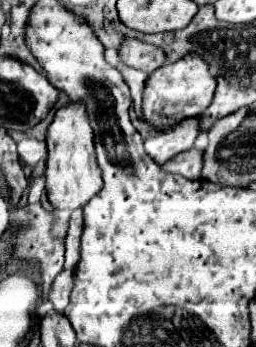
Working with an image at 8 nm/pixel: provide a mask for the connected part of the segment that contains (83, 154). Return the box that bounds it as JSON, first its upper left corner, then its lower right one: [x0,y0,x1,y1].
[47,101,103,209]

